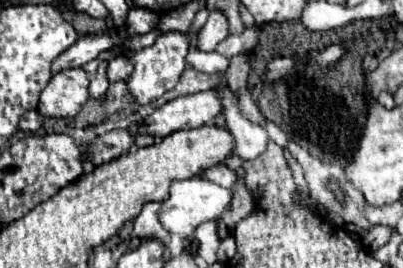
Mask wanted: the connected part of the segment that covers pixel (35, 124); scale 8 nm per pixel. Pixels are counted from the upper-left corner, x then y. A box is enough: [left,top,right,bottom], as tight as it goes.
[19,111,43,131]

